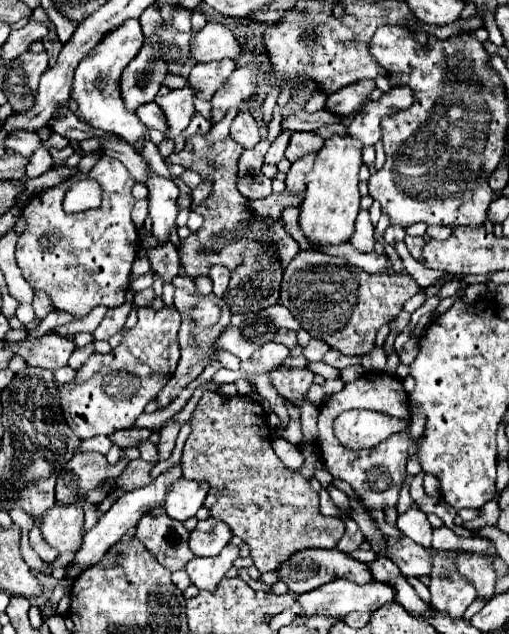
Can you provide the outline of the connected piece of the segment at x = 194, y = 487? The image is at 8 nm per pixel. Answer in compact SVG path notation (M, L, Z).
M181 477L167 491L167 497L163 503L167 515L177 521L187 521L201 509L207 497L207 491L209 491L209 485L205 481L189 481Z

